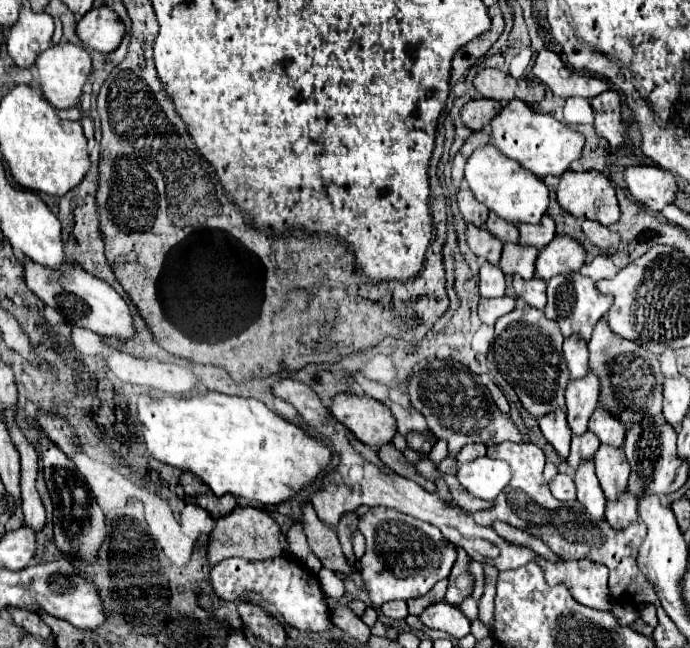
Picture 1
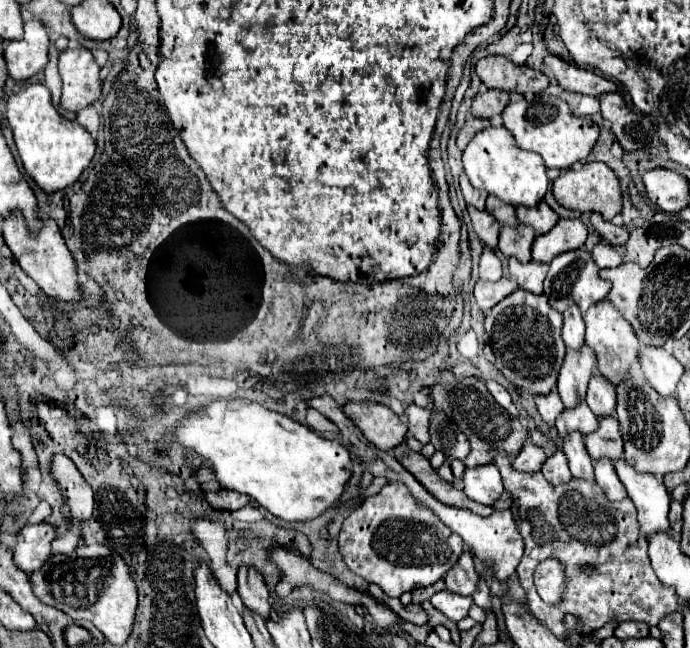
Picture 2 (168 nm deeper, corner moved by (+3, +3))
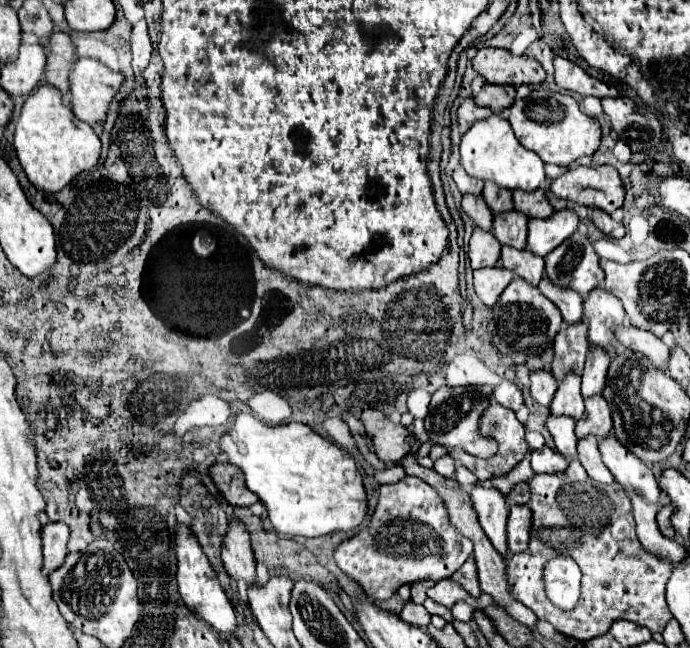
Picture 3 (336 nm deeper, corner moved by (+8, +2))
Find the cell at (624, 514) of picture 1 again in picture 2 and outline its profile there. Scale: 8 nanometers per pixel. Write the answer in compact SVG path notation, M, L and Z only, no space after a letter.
M597 460L593 464L593 468L595 468L595 480L601 486L601 490L609 496L609 500L619 502L619 500L623 500L627 496L625 486L621 484L621 480L615 474L615 468L613 468L613 464L609 460Z

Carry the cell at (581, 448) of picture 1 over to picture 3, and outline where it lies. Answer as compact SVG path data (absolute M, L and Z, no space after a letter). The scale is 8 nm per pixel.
M566 377L558 385L554 401L550 405L554 417L572 417L574 421L584 417L584 399L580 397L580 377Z

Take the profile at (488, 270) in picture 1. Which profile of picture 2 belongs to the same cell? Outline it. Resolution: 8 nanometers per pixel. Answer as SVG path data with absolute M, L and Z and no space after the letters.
M483 248L479 274L483 280L489 280L489 282L495 282L501 278L501 260L495 256L495 252L491 248Z

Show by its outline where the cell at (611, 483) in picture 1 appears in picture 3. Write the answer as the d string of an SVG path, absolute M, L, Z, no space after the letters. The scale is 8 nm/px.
M592 397L592 401L586 401L586 413L576 423L576 437L586 439L588 435L594 435L598 439L608 437L612 431L612 411L610 405L600 397Z

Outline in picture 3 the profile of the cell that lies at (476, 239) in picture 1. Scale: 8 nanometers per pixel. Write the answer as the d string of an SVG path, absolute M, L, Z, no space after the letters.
M464 195L462 197L462 209L464 213L474 221L474 225L482 231L492 231L492 211L488 209L488 205L484 205L482 197L472 197L472 195Z

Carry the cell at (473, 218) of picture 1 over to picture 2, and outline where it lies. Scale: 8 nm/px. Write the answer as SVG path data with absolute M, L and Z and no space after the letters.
M465 174L459 178L459 182L461 182L461 192L463 192L465 202L471 204L471 206L475 206L475 208L485 208L485 200L487 200L489 194L473 188L473 186L469 184L469 178L467 178Z

